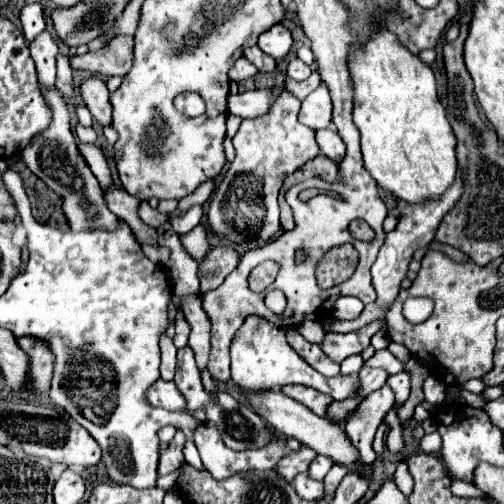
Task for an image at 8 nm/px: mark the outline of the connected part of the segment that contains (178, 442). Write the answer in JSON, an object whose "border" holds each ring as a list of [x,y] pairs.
{"border":[[[178,430],[176,436],[174,436],[174,440],[170,442],[170,446],[166,450],[160,450],[158,476],[164,476],[164,474],[174,472],[174,468],[178,468],[182,464],[182,460],[184,460],[182,448],[184,448],[184,434]]]}

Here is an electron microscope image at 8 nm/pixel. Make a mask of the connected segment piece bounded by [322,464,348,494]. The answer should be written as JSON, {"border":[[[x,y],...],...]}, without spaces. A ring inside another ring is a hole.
{"border":[[[334,464],[334,468],[332,468],[332,470],[326,474],[326,478],[322,480],[326,494],[334,494],[334,490],[338,488],[338,484],[340,484],[340,480],[346,476],[346,472],[348,472],[348,468],[340,468],[340,464]]]}

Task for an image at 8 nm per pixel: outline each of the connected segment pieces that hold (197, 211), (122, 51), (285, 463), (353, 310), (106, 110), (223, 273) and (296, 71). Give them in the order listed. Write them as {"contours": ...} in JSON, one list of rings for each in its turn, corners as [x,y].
{"contours":[[[[192,206],[182,218],[176,218],[176,220],[172,220],[172,226],[174,226],[174,232],[176,234],[186,234],[186,232],[190,232],[198,222],[200,222],[200,218],[202,218],[202,206]]],[[[116,36],[110,46],[84,56],[72,56],[74,70],[86,70],[100,76],[126,76],[134,62],[134,36]]],[[[302,444],[298,452],[288,452],[288,454],[278,462],[278,472],[284,476],[284,480],[292,482],[298,472],[308,470],[308,464],[310,464],[314,458],[316,458],[316,452],[312,452],[310,448],[304,448],[304,444]]],[[[342,296],[336,300],[334,304],[334,310],[332,310],[332,318],[336,320],[354,320],[360,316],[364,304],[356,298],[350,298],[350,296]]],[[[98,76],[88,78],[86,82],[82,82],[80,94],[82,94],[84,104],[86,104],[88,110],[92,112],[92,118],[94,118],[98,124],[108,126],[110,120],[112,120],[112,104],[110,104],[110,100],[108,100],[106,82],[100,80]]],[[[218,246],[212,248],[198,266],[200,294],[218,288],[224,278],[238,266],[238,252],[234,246]]],[[[294,58],[294,60],[290,60],[290,64],[288,64],[288,76],[290,78],[294,78],[294,80],[298,80],[298,82],[302,82],[302,80],[306,80],[308,76],[310,76],[310,66],[306,66],[300,58]]]]}

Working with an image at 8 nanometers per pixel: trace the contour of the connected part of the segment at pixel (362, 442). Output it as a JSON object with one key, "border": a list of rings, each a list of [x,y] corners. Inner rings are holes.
{"border":[[[382,386],[380,390],[366,396],[366,400],[362,400],[356,412],[346,420],[344,432],[348,432],[348,440],[352,440],[352,446],[360,452],[360,460],[364,460],[364,464],[376,460],[372,440],[376,428],[380,426],[380,422],[384,420],[384,416],[392,406],[394,406],[394,392],[388,386]]]}

